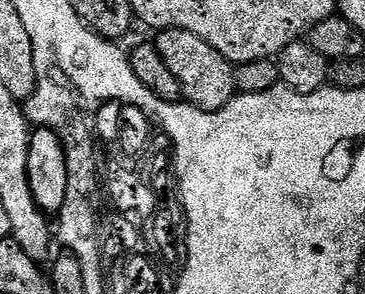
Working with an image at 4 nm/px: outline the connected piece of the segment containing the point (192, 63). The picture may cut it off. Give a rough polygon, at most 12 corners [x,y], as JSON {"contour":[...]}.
{"contour":[[163,28],[156,47],[185,103],[219,112],[235,65],[204,38]]}

